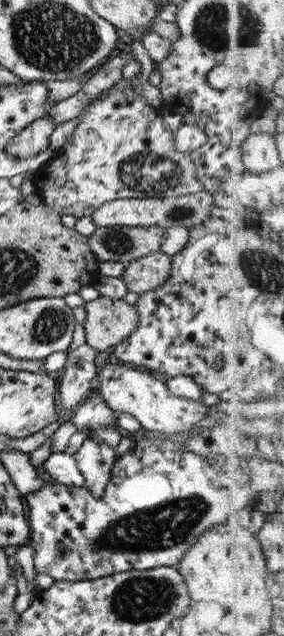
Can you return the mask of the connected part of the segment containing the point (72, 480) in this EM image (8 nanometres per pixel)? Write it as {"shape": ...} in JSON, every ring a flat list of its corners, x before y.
{"shape":[[65,451,50,452,47,458,43,460,41,467,58,484,81,488,85,486,85,477,76,468,75,461,73,455,67,454]]}

